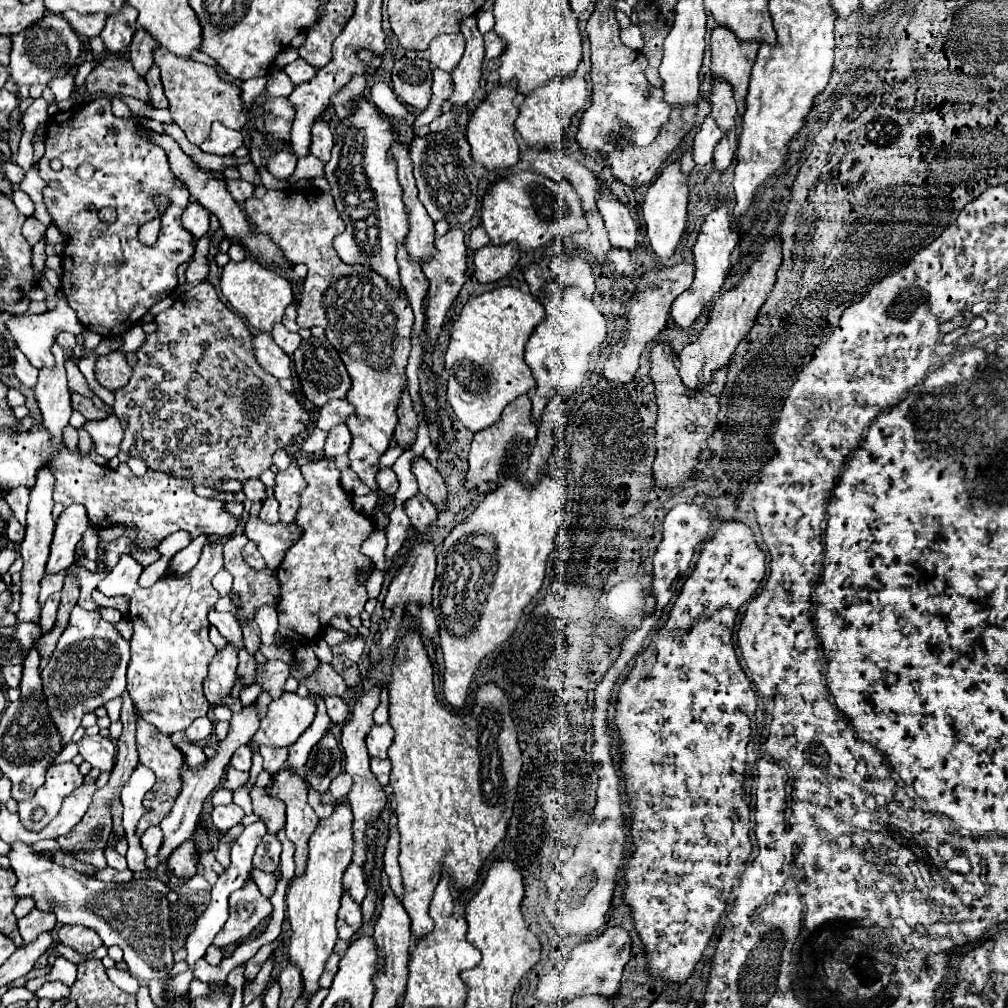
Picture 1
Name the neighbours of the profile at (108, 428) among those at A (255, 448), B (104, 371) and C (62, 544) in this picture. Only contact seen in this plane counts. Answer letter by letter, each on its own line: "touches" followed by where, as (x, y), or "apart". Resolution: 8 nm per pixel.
A: touches (121, 428)
B: apart
C: apart

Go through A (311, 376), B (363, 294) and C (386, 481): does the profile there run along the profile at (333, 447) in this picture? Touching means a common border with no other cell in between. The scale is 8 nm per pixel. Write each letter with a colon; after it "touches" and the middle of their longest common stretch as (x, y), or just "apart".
A: apart
B: touches (351, 437)
C: apart

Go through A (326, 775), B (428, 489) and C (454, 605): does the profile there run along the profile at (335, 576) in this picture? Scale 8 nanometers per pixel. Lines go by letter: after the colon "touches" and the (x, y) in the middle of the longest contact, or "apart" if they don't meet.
A: apart
B: apart
C: apart

